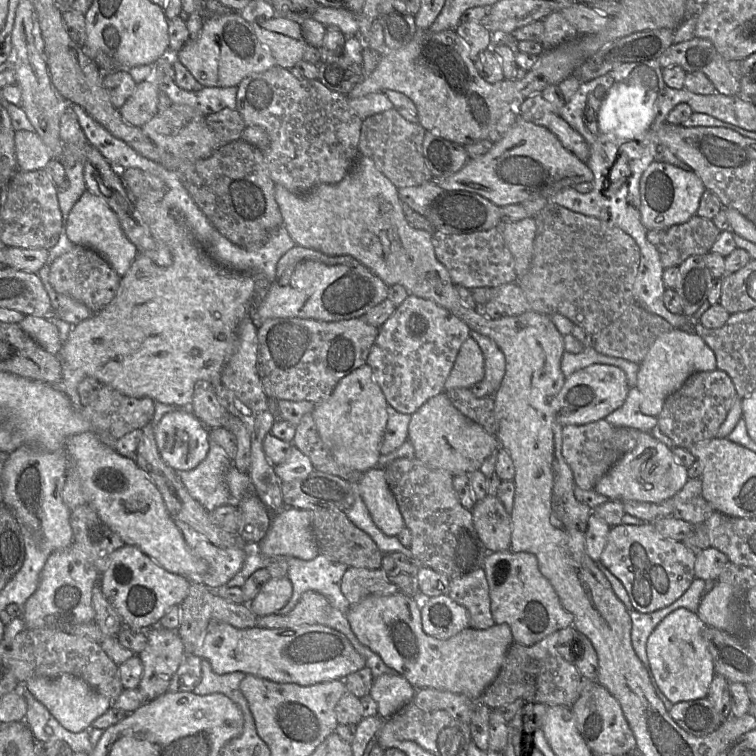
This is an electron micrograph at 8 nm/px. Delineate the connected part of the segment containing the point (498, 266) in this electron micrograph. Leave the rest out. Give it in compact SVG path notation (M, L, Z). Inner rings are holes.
M497 228L470 234L434 231L431 241L437 260L447 269L453 284L468 289L496 287L516 282L514 258Z

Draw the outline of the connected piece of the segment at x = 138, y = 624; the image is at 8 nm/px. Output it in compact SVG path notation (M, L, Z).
M124 545L111 556L107 570L102 573L101 589L123 619L123 625L147 630L159 624L160 618L173 605L180 605L188 594L190 580L171 573L134 545Z

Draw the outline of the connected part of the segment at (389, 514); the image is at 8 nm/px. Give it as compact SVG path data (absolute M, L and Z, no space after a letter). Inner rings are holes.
M374 467L358 480L361 497L375 525L387 536L397 536L405 527L397 501L388 487L384 468Z

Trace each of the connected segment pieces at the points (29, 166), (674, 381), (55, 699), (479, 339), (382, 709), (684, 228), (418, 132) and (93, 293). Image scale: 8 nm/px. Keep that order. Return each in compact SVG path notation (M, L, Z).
M16 131L15 150L18 169L22 171L44 169L54 158L36 131Z
M673 328L660 335L641 362L636 387L641 393L640 412L658 417L665 400L694 373L715 371L716 357L704 340L689 329Z
M63 674L55 678L31 677L25 685L54 718L68 731L78 733L91 727L93 721L110 708L109 699L94 690L84 680Z
M473 330L470 331L469 336L478 343L483 352L485 363L484 379L487 381L489 391L491 393L490 396L494 397L494 394L498 390L505 375L505 356L491 338Z
M383 674L373 679L369 695L377 703L378 715L387 719L411 702L416 689L398 674Z
M697 215L691 217L685 223L671 226L667 229L664 238L657 246L663 268L678 267L690 256L707 255L711 252L712 246L716 242L720 232L712 220Z
M392 108L362 120L359 152L372 159L376 167L397 188L419 186L432 180L432 174L423 157L423 139L426 130L417 123L407 121Z
M74 245L70 251L54 259L49 266L49 282L54 290L84 304L93 314L114 300L122 279L100 254L81 245Z

